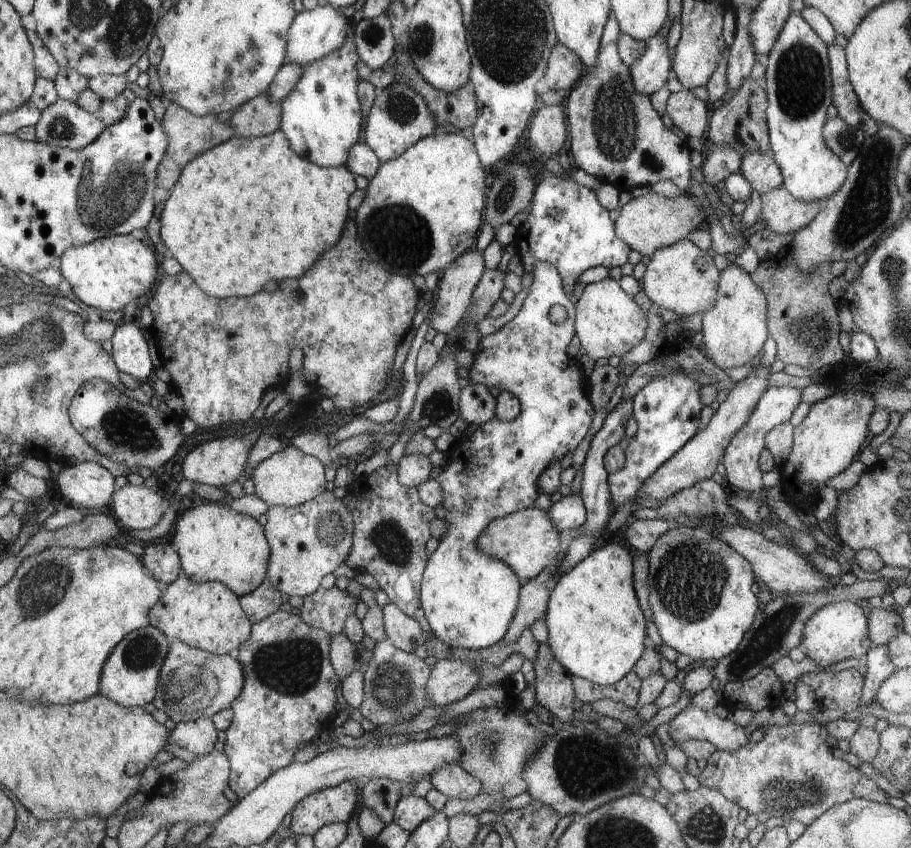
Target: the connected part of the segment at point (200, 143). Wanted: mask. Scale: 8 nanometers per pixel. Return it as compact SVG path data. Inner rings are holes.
M176 103L167 106L161 123L162 130L166 132L166 136L169 136L169 148L158 168L158 186L164 190L174 186L174 183L181 178L181 172L191 160L234 137L234 128L230 124L226 124L226 121L220 122L217 116L196 116Z

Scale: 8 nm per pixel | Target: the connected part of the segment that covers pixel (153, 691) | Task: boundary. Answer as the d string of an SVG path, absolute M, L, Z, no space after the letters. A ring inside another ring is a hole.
M152 625L130 632L117 644L102 668L101 684L98 694L126 707L144 707L157 696L161 682L162 664L169 654L170 639Z

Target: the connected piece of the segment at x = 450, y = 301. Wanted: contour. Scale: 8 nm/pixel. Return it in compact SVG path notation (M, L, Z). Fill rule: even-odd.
M470 249L470 252L466 252L460 259L454 260L452 264L449 264L444 271L444 275L440 278L437 288L438 294L436 294L436 302L431 309L430 325L442 334L450 334L454 330L454 326L462 320L464 312L470 310L470 304L472 304L472 292L477 290L478 280L481 280L482 275L485 274L484 268L484 256L482 252L478 252L477 249Z

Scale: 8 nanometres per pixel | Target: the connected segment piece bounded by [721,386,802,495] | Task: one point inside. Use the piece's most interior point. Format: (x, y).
(742, 458)

